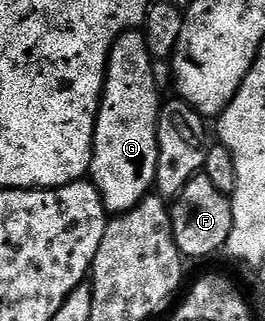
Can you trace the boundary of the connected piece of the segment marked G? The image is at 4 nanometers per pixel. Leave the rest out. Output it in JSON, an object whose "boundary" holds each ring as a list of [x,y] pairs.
{"boundary":[[[143,32],[123,33],[112,44],[112,49],[108,53],[108,66],[104,69],[104,91],[100,94],[100,110],[97,111],[92,162],[88,165],[91,183],[99,191],[105,210],[112,215],[133,209],[141,199],[153,192],[156,184],[158,167],[156,124],[162,104],[161,90],[155,85],[156,69]]]}

